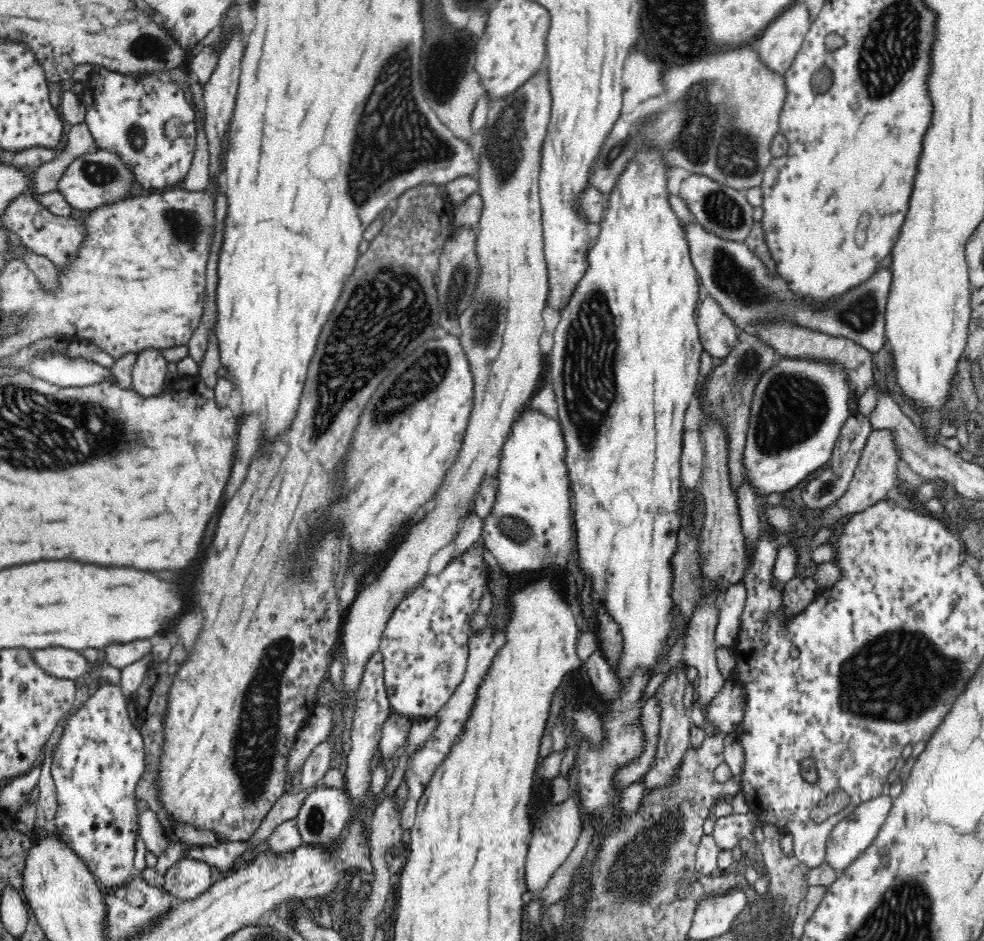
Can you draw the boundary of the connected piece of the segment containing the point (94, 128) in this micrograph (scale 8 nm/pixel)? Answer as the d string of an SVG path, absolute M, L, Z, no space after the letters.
M96 66L92 76L84 82L79 99L85 106L85 121L97 148L119 154L134 169L136 181L143 188L153 191L177 187L188 175L197 141L196 113L176 81L163 82L156 73L135 79Z

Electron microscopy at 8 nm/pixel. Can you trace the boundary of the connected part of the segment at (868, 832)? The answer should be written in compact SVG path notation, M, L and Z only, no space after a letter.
M884 795L860 803L853 810L853 813L849 814L843 821L840 821L832 831L831 838L826 844L826 863L838 873L850 866L875 841L878 831L887 819L892 805L892 798Z

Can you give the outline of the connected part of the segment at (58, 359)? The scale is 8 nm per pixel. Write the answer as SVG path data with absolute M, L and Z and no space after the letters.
M65 353L52 354L46 358L34 358L27 370L34 378L46 380L62 388L90 386L97 382L115 380L110 368L85 358L66 356Z

